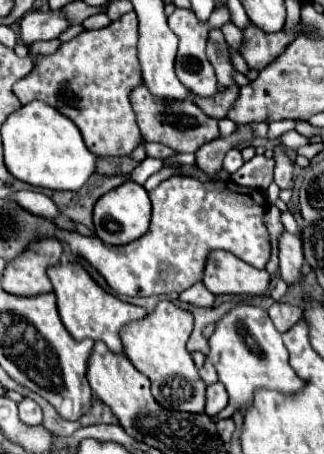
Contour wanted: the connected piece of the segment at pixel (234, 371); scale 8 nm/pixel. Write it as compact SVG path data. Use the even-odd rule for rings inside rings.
M236 306L222 320L218 320L216 330L208 342L218 380L230 394L228 406L216 418L228 418L238 410L244 412L254 402L254 392L260 388L278 390L282 394L296 394L304 388L304 380L296 376L288 364L288 350L282 342L282 334L274 328L266 310L262 308Z

